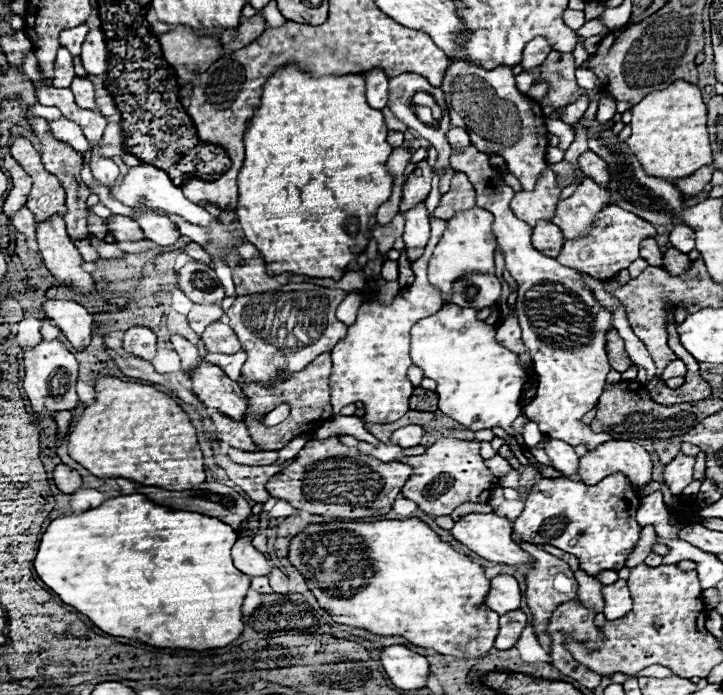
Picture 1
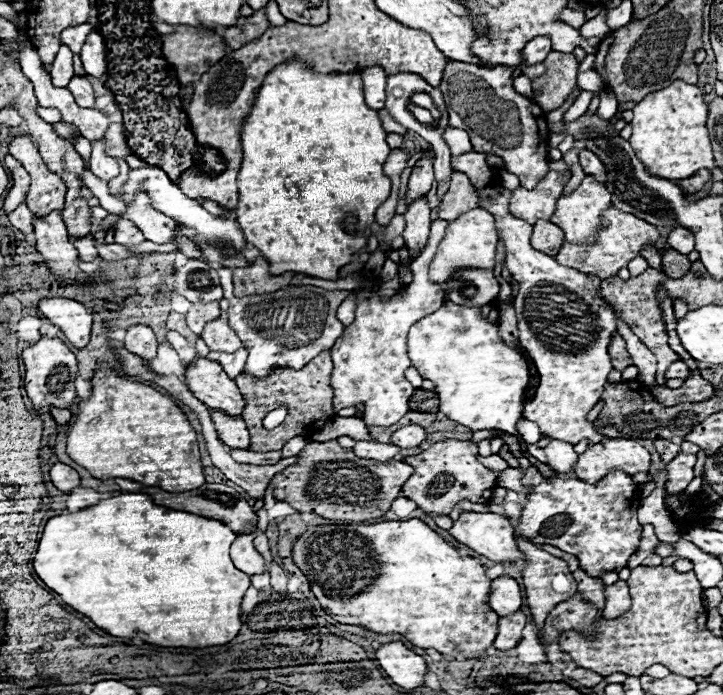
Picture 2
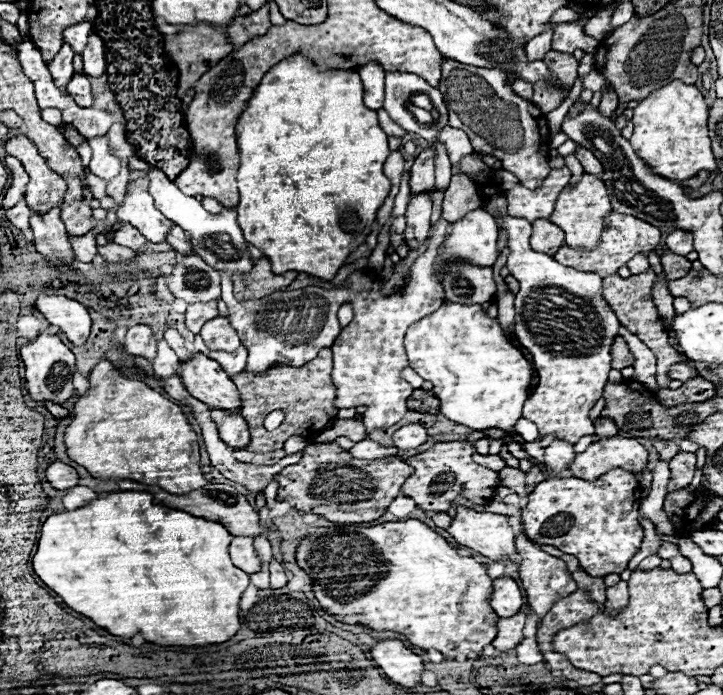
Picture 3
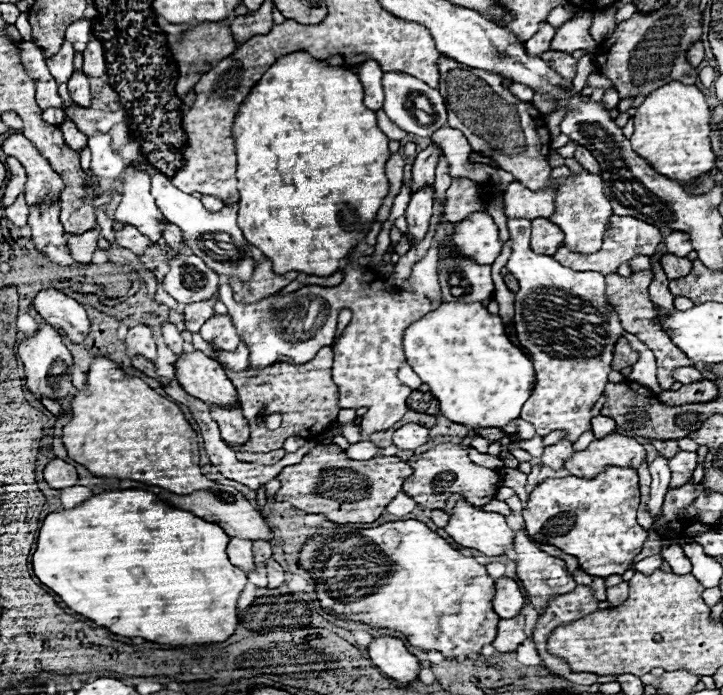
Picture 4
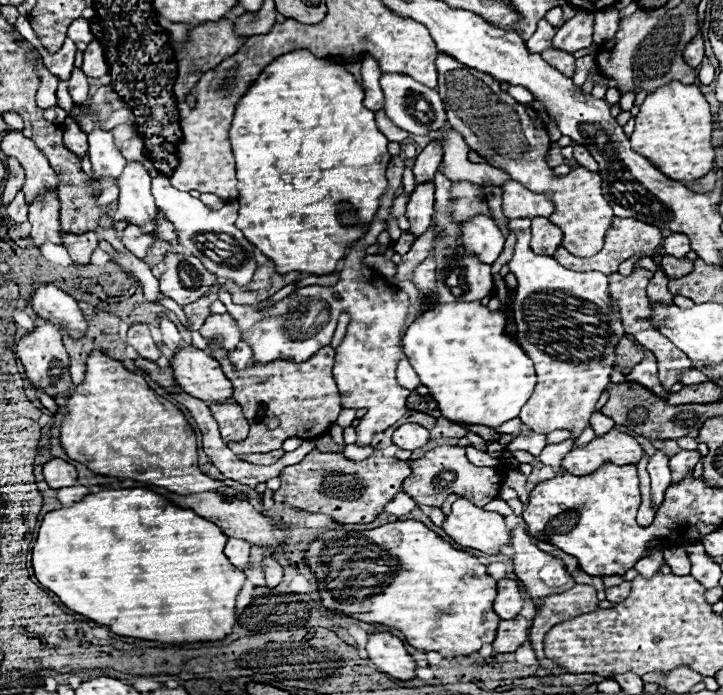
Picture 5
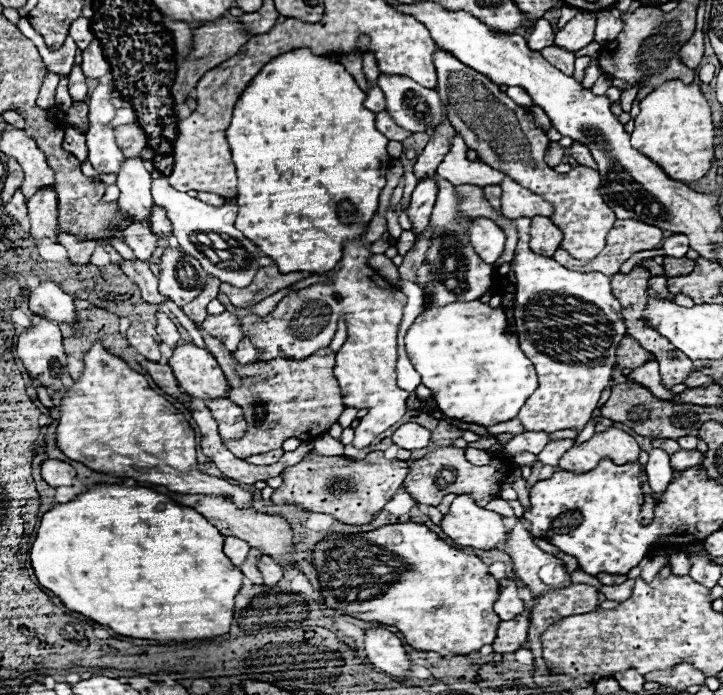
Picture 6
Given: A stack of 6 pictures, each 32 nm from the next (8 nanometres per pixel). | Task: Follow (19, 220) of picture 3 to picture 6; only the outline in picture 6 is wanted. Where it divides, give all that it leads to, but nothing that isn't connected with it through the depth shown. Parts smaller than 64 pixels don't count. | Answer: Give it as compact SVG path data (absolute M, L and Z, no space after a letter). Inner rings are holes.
M18 190L16 194L14 194L14 198L6 204L6 210L8 210L8 214L16 220L16 222L20 222L28 212L26 212L26 198L24 198L24 194Z

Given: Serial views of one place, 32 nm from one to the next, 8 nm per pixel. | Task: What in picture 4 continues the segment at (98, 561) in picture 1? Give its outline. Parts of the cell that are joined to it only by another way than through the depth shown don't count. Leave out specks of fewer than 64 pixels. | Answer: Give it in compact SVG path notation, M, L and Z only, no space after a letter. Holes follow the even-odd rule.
M112 490L112 492L102 492L102 494L92 496L90 500L86 500L84 504L80 504L72 510L62 510L62 512L48 514L42 528L40 528L40 536L38 536L38 542L36 542L36 552L32 556L32 566L34 566L34 574L40 578L40 582L44 586L48 586L50 590L54 590L68 608L72 608L74 612L78 612L86 618L90 618L98 626L108 628L112 634L126 636L126 638L142 636L148 642L174 644L174 646L180 646L180 644L182 646L208 644L208 642L224 642L234 634L234 630L238 626L238 606L236 606L236 602L238 602L238 596L248 582L246 572L242 572L240 568L234 568L230 564L230 560L226 556L228 542L230 542L230 536L226 536L226 532L218 524L210 524L210 522L194 516L192 512L170 508L166 502L158 500L152 492L146 492L146 490Z

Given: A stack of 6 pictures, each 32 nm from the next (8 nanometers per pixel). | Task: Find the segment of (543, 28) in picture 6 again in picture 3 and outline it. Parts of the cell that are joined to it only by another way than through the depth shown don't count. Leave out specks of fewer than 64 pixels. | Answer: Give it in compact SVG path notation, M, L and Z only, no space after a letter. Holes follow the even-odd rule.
M550 32L538 34L524 46L524 52L530 60L542 60L542 56L546 56L546 52L550 52L550 42L552 42Z

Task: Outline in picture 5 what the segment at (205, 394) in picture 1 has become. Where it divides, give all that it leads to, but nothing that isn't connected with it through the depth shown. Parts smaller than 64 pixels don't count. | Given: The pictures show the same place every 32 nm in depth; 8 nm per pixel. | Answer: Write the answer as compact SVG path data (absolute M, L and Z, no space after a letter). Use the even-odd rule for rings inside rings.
M182 348L172 360L178 386L194 398L206 402L230 400L232 384L226 380L218 360L198 348Z

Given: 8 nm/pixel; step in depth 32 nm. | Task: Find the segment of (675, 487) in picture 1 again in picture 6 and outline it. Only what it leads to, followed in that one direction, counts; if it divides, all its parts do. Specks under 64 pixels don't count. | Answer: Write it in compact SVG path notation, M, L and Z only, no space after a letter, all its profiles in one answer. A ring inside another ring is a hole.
M680 450L680 452L670 456L670 466L674 470L674 476L678 472L684 472L686 468L692 468L692 466L700 464L700 462L702 462L702 454L698 450Z

